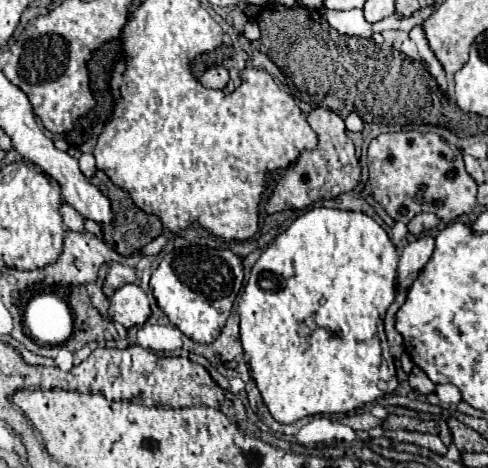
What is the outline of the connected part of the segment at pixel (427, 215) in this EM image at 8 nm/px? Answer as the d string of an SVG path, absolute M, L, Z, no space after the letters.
M420 212L420 214L416 214L416 216L410 220L408 230L410 230L410 234L420 236L420 234L428 232L430 228L436 228L438 222L440 222L440 218L438 218L436 214L432 214L432 212Z

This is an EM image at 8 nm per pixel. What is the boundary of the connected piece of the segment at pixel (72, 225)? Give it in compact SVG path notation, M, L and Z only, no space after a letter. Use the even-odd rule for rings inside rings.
M62 202L60 214L62 214L62 220L64 220L66 228L76 230L76 232L82 232L82 230L84 230L84 218L82 218L80 212L76 212L76 208L72 208L68 202Z

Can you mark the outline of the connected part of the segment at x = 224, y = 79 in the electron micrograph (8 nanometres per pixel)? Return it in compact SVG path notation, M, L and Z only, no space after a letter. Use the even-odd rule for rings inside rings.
M214 66L214 68L208 68L204 72L204 76L200 78L200 82L206 86L206 88L214 88L214 90L224 90L226 84L228 84L228 70L224 66Z

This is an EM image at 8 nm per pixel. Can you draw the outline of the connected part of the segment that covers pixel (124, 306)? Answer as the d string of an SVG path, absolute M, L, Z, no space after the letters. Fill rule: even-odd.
M126 284L114 292L110 298L110 310L114 322L122 324L126 330L142 326L152 314L146 292L136 284Z

